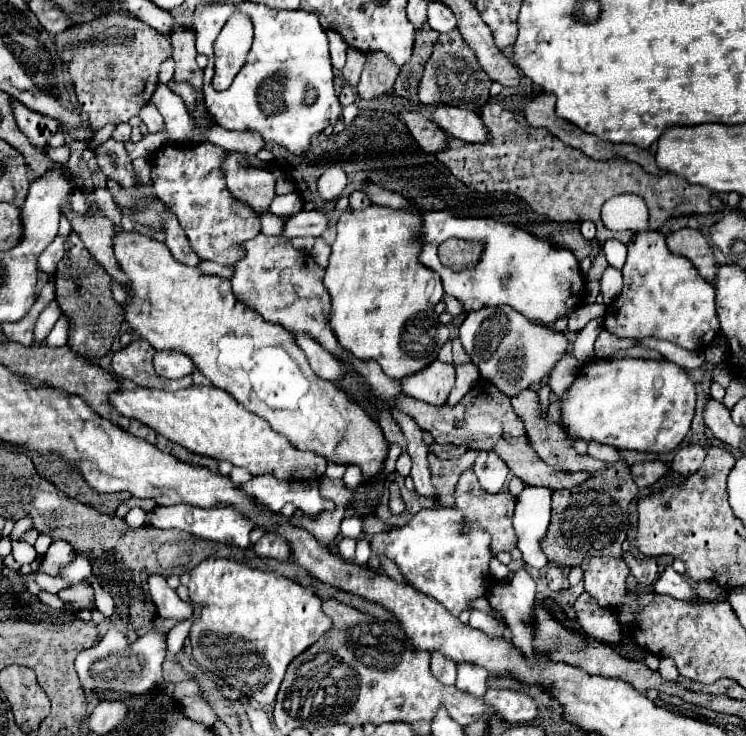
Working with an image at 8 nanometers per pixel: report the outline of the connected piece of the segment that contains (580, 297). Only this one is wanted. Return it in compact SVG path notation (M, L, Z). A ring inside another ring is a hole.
M426 211L420 221L422 249L418 261L442 277L444 293L456 297L468 311L488 305L510 305L534 323L554 323L560 317L570 317L586 301L586 281L580 273L580 263L570 249L560 249L548 241L536 239L514 225L496 223L494 219L454 217L450 213ZM450 237L484 241L486 249L476 267L452 271L438 259L438 245Z

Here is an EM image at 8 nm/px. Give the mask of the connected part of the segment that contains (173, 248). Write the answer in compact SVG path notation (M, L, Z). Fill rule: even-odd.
M172 213L166 215L166 247L178 261L182 261L186 265L198 265L202 261L200 257L196 257L196 251L190 247L190 241L188 241L184 229L178 225L178 221Z

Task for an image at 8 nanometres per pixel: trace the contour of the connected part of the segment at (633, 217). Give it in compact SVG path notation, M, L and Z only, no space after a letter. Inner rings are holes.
M616 195L602 207L602 219L606 219L606 227L630 229L634 233L622 269L624 291L608 305L604 327L614 337L658 337L690 351L708 347L720 333L714 287L696 273L696 267L686 257L668 249L662 233L648 229L648 209L644 201L638 195Z

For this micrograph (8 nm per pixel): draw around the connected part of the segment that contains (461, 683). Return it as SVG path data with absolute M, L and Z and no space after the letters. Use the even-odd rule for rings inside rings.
M458 663L458 679L456 679L456 687L474 695L474 697L484 697L486 693L486 679L488 679L488 671L484 667L472 665L472 663Z

